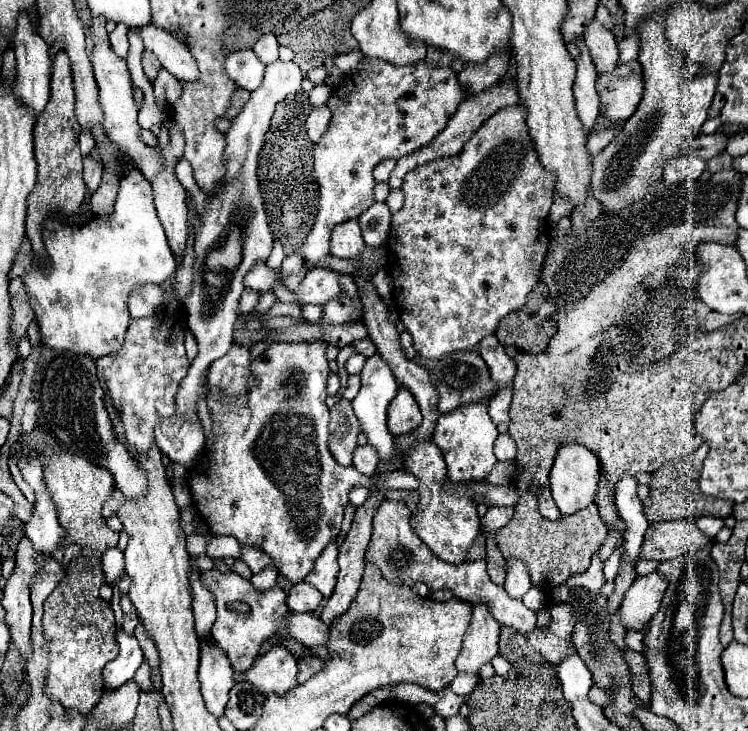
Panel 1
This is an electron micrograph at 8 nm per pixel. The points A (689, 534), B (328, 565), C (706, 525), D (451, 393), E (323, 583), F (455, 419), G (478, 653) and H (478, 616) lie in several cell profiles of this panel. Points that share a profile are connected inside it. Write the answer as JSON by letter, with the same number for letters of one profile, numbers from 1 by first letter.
{"A":1,"B":2,"C":3,"D":4,"E":2,"F":5,"G":6,"H":6}

